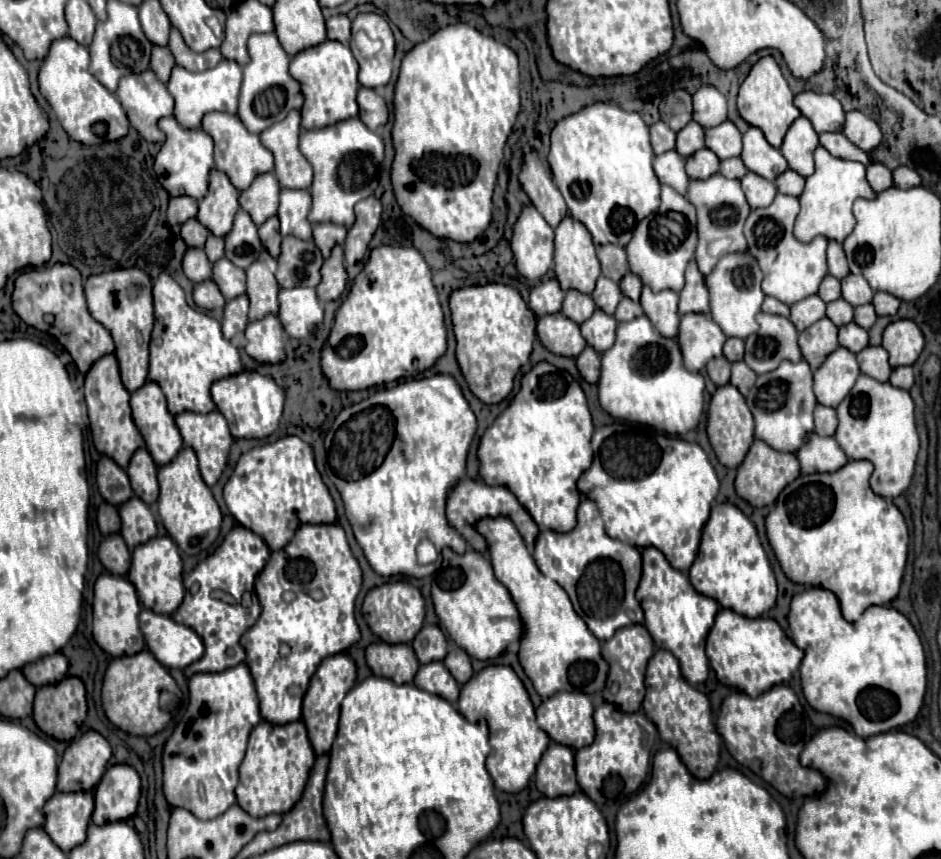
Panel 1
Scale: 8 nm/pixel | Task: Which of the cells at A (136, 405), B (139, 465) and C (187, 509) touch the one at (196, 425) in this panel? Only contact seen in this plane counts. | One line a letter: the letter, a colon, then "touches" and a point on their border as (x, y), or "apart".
A: touches (178, 431)
B: apart
C: touches (198, 465)

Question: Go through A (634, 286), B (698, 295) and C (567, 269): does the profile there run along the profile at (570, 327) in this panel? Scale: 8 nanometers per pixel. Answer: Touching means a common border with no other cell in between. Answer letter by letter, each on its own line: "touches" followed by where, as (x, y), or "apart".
A: apart
B: apart
C: apart

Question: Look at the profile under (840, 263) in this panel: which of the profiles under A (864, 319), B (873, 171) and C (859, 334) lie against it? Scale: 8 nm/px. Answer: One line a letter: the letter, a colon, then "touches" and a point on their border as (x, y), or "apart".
A: apart
B: apart
C: apart

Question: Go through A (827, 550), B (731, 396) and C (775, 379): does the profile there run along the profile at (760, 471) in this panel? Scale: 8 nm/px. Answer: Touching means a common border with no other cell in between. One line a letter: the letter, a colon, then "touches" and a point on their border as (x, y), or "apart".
A: touches (784, 487)
B: touches (746, 454)
C: touches (773, 447)

